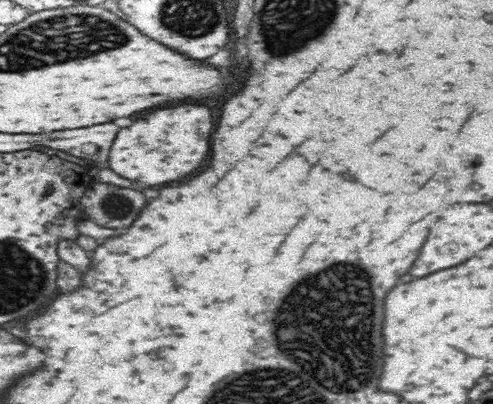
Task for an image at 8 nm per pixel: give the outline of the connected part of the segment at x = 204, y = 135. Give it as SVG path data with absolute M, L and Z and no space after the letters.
M183 103L177 107L155 109L117 133L109 153L109 165L121 177L141 181L145 185L177 181L203 165L203 159L209 155L211 131L213 113L205 105Z

